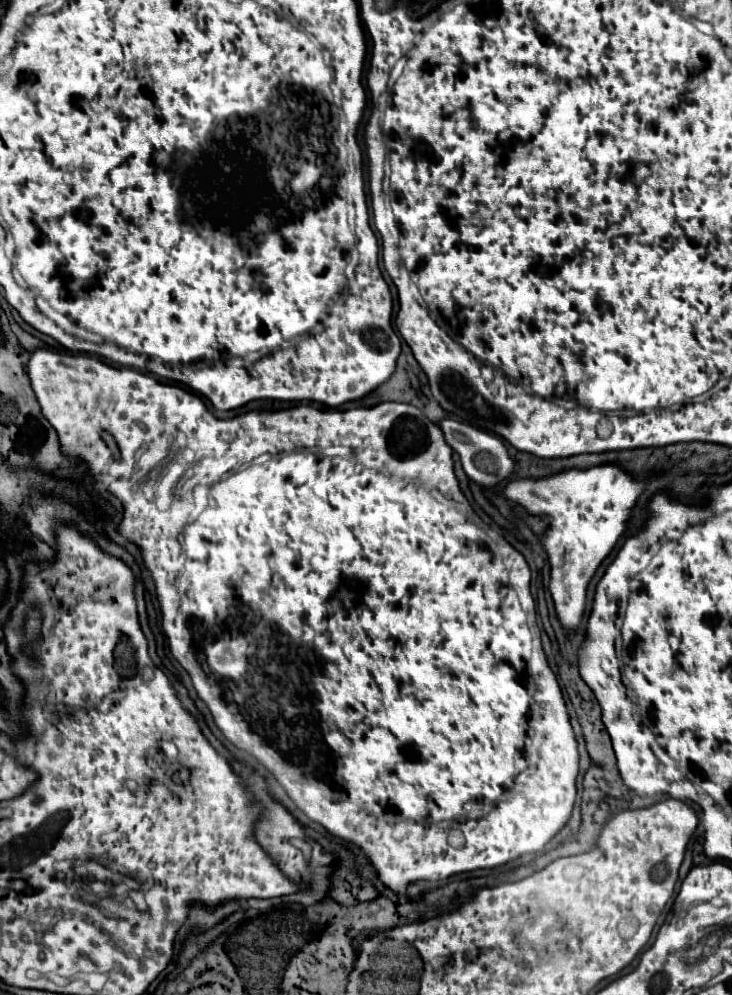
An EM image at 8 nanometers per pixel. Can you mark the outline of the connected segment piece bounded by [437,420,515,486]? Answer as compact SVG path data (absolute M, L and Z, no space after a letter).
M441 420L441 422L437 422L437 426L441 428L445 442L459 454L465 474L469 478L473 478L477 484L495 486L501 480L505 480L507 474L511 474L511 470L515 468L515 462L509 458L503 442L499 438L495 438L493 434L487 434L485 430L473 428L469 424L457 422L457 420Z

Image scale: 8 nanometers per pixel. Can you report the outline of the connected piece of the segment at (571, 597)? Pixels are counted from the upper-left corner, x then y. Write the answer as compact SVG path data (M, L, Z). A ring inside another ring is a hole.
M593 466L589 470L567 470L545 478L519 478L509 482L501 496L521 506L527 514L551 514L551 526L539 540L549 566L549 592L555 602L555 612L567 632L577 632L583 612L585 594L591 578L601 562L611 554L617 540L627 532L631 512L647 488L645 482L633 480L621 466Z

